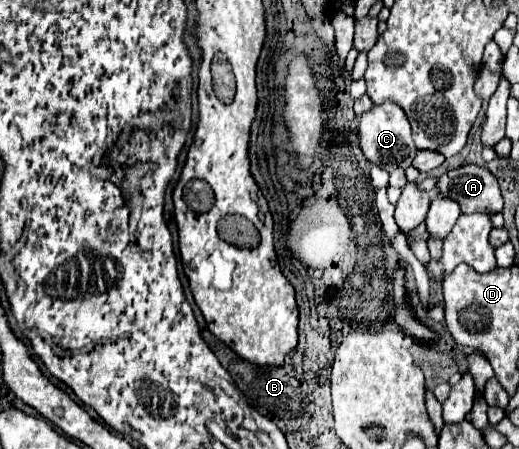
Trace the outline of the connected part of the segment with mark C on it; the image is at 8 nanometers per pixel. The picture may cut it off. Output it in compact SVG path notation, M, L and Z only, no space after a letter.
M387 101L387 105L375 105L371 111L359 117L359 145L363 149L363 155L367 161L379 167L401 167L407 169L417 153L413 137L411 137L411 127L409 121L395 103Z

